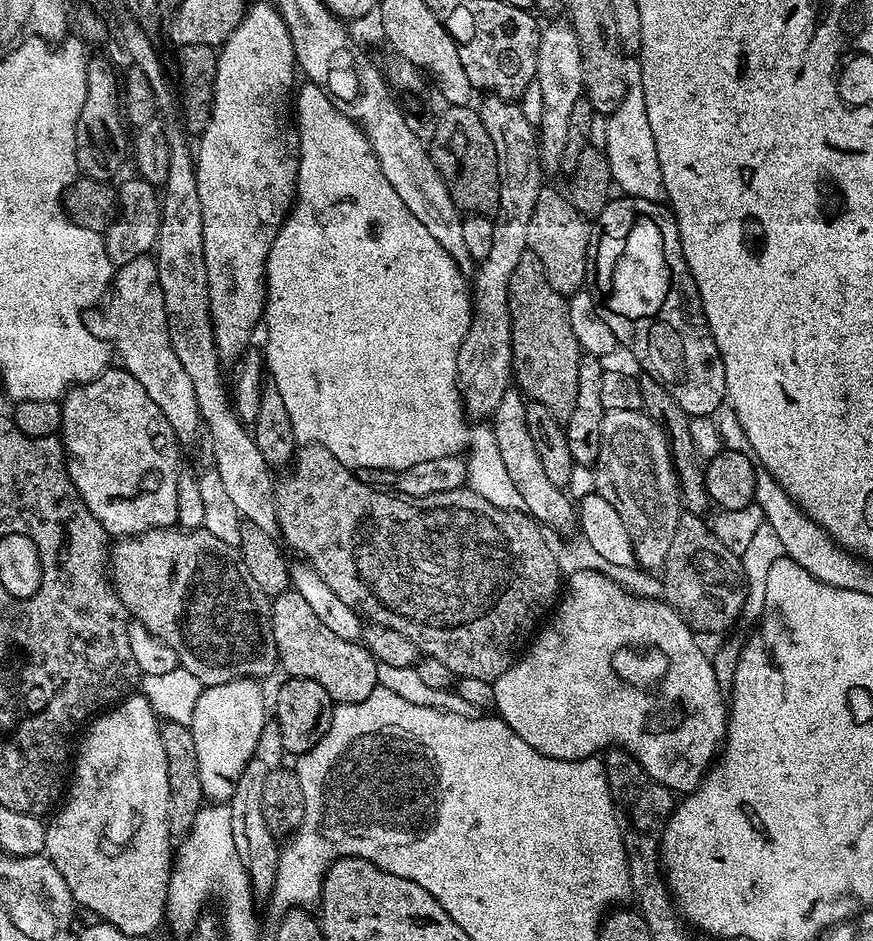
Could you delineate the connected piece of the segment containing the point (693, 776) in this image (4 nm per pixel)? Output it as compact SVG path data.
M583 568L567 577L566 587L551 613L552 621L550 616L547 623L535 633L534 639L527 645L523 655L497 680L491 681L495 711L499 719L508 724L510 730L514 730L518 738L522 738L522 742L526 742L526 746L538 750L552 760L584 760L588 756L597 755L600 749L596 748L608 750L615 746L630 753L646 770L646 774L650 774L650 778L662 782L662 786L666 786L673 794L690 793L700 785L700 781L713 767L728 730L728 708L725 698L719 693L709 653L707 651L704 653L700 649L700 644L696 641L699 640L697 633L688 627L688 623L667 602L660 598L647 600L644 596L635 596L634 593L627 592L618 581L611 580L608 575L607 571L596 572L592 568Z

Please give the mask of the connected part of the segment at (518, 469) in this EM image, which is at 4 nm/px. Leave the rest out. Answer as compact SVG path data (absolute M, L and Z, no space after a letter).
M509 390L502 394L498 410L494 410L490 418L490 427L498 462L506 466L506 474L510 474L510 482L514 482L514 490L518 490L524 503L523 511L545 529L557 528L560 532L568 532L572 528L573 531L578 524L577 509L573 501L572 504L568 501L565 489L546 478L542 462L534 450L534 441L530 439L530 426L526 426L526 400L519 391Z

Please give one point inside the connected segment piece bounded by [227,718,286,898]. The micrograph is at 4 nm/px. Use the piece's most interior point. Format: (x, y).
(258, 850)

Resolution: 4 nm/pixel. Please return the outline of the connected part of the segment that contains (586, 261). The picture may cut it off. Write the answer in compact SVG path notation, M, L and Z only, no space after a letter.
M548 186L541 187L538 202L534 202L534 214L530 214L530 226L526 226L528 251L533 252L546 270L546 278L558 294L571 298L585 287L590 276L589 221L580 215L571 199Z

